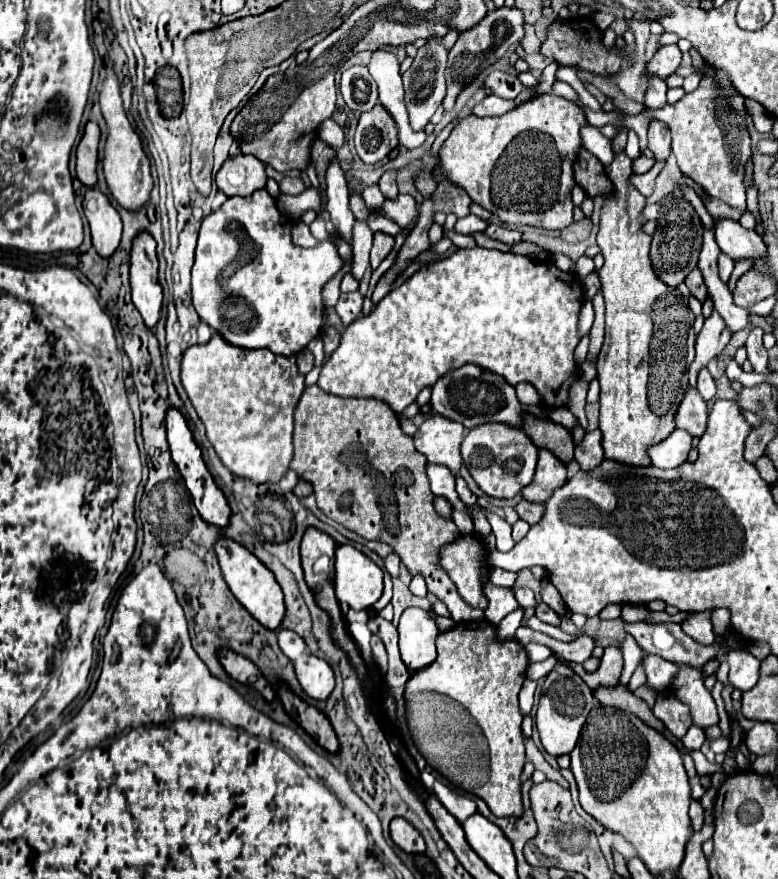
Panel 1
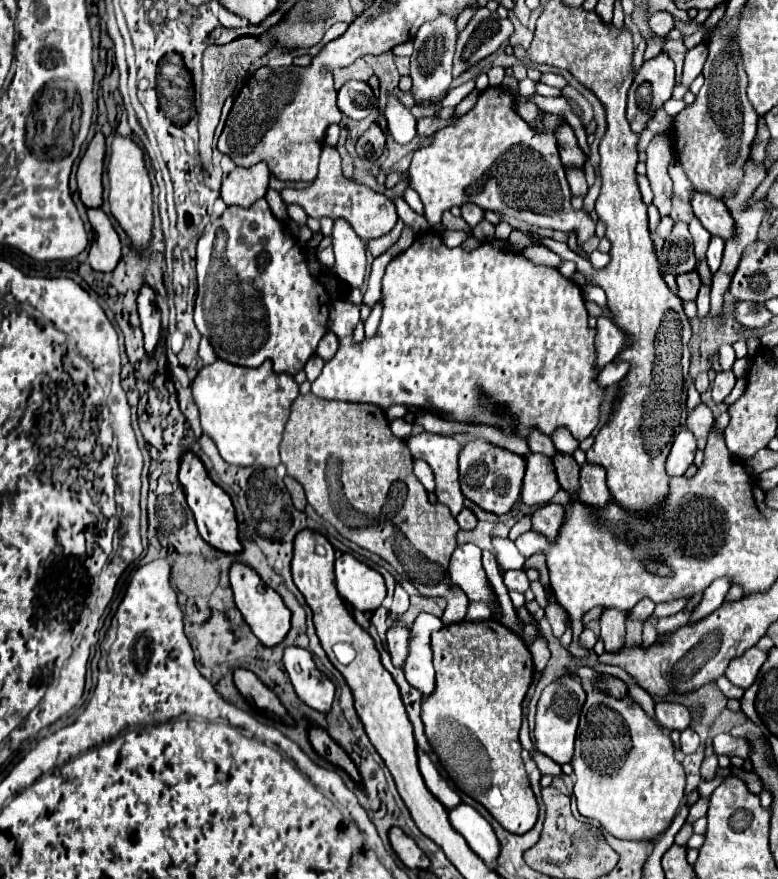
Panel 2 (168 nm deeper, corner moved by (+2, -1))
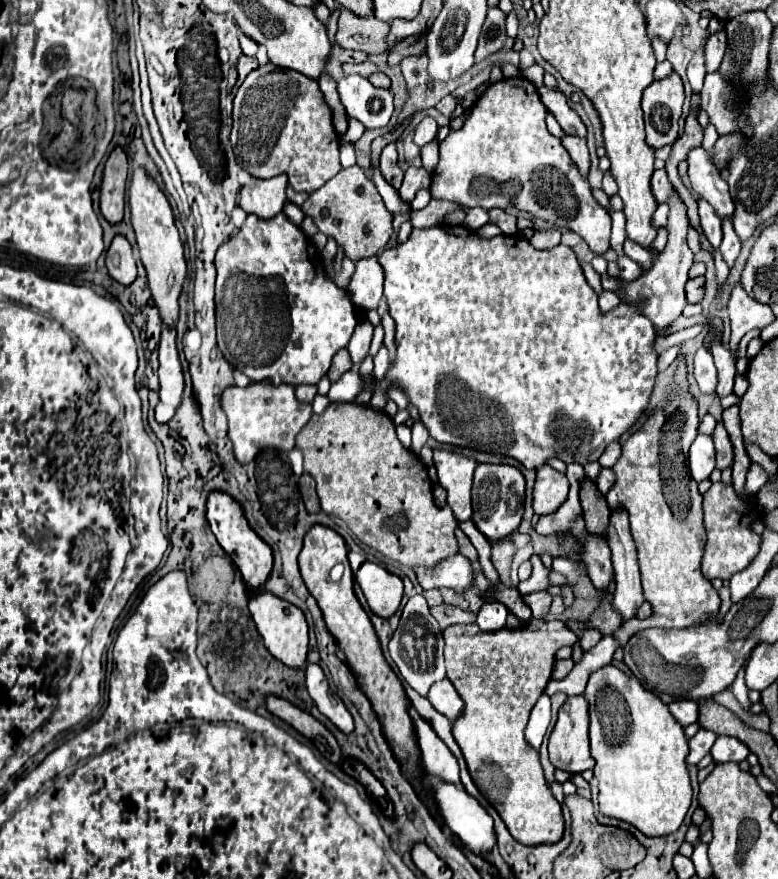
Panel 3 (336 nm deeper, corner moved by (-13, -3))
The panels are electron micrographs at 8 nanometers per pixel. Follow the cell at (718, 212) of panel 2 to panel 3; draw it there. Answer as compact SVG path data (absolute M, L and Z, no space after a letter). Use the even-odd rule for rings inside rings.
M695 148L691 150L687 162L689 162L689 180L693 192L699 194L703 200L707 200L721 220L733 218L735 206L729 194L729 186L721 176L721 172L707 158L707 152L703 148Z

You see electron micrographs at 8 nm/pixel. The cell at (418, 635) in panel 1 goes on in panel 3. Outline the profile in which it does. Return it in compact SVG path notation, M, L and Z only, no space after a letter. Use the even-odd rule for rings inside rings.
M447 678L435 682L435 684L429 688L427 698L429 698L429 702L431 702L441 714L445 714L449 720L455 720L455 718L461 714L461 710L463 710L463 702L461 702L457 690L453 688L453 684L451 684Z

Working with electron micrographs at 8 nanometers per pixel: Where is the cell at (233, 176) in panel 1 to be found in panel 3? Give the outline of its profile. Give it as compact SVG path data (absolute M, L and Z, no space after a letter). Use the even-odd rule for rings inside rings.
M279 174L267 180L251 178L251 184L241 188L239 206L247 214L257 214L259 218L273 218L283 210L287 188L287 174Z

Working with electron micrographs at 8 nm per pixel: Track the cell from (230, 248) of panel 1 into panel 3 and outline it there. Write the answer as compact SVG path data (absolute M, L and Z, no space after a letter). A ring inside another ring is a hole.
M283 212L269 220L249 214L239 232L219 246L215 266L217 344L223 356L255 382L271 378L275 384L317 384L327 374L333 354L347 346L357 318L349 294L327 278L323 258L305 232Z

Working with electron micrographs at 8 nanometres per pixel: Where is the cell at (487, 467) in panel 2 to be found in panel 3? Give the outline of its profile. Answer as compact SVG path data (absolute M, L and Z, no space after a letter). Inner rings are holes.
M477 464L473 480L473 522L475 526L491 540L507 538L515 532L523 518L523 500L525 500L525 478L511 464Z

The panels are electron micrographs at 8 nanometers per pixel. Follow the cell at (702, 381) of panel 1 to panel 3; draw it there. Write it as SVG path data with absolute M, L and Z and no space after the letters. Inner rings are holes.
M705 348L697 350L695 354L695 380L703 394L713 394L717 390L717 370L711 352Z

